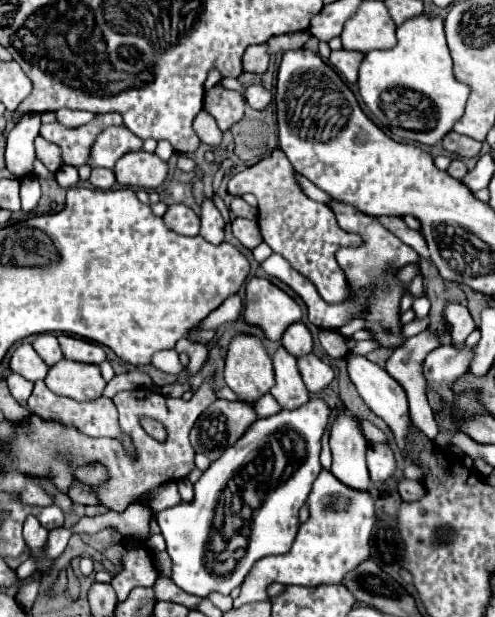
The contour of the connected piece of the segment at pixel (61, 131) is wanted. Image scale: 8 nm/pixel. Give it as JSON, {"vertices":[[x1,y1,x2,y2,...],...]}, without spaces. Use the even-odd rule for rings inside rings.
{"vertices":[[119,113,97,115,91,123,83,125,83,127,75,127,75,129,67,129,61,123,53,121,53,123,41,125,41,137,61,147,63,163,73,165,73,167,81,167,89,159,89,151,91,151,95,137,105,127,121,125,121,123,123,123,123,119]]}

